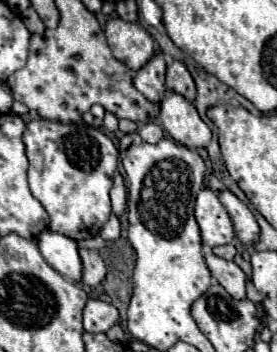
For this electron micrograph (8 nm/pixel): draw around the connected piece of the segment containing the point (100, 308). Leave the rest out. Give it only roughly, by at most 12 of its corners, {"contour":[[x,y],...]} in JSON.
{"contour":[[101,299],[83,309],[87,333],[107,333],[119,321],[119,311]]}

